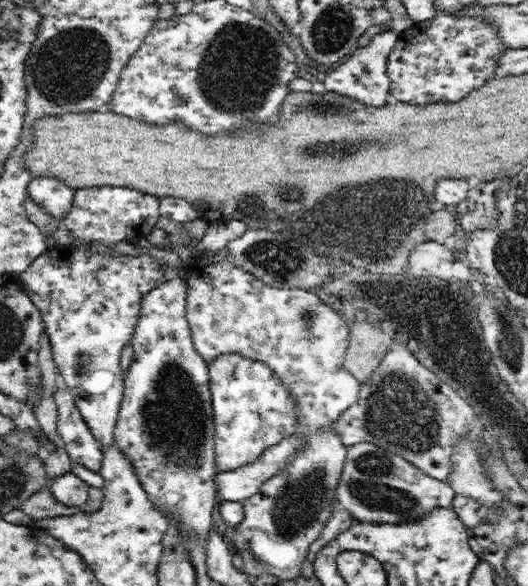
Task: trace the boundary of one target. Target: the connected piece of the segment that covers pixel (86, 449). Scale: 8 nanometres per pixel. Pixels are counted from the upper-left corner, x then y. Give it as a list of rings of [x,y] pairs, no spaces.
[[[57,390],[53,396],[59,410],[57,432],[62,436],[72,463],[100,472],[105,448],[82,418],[71,391]]]

